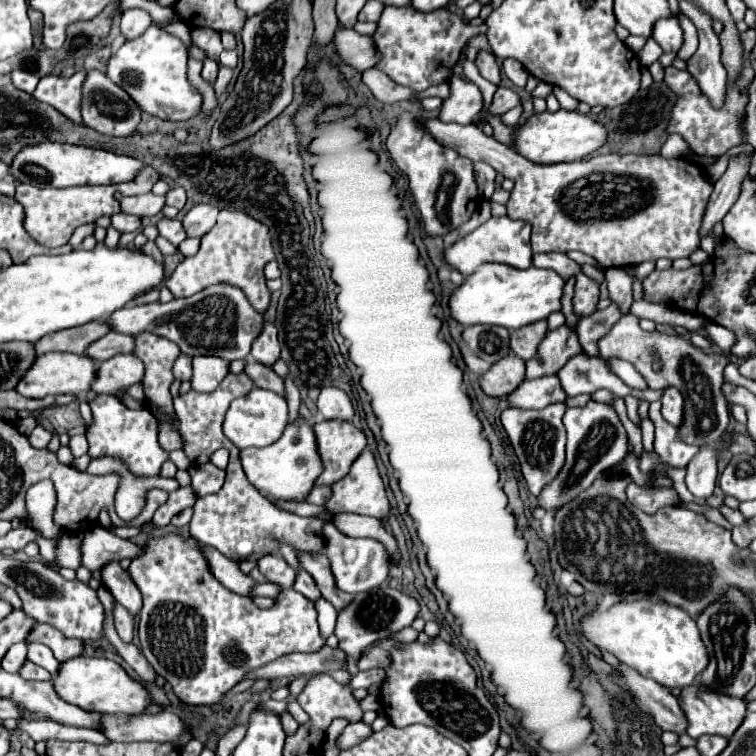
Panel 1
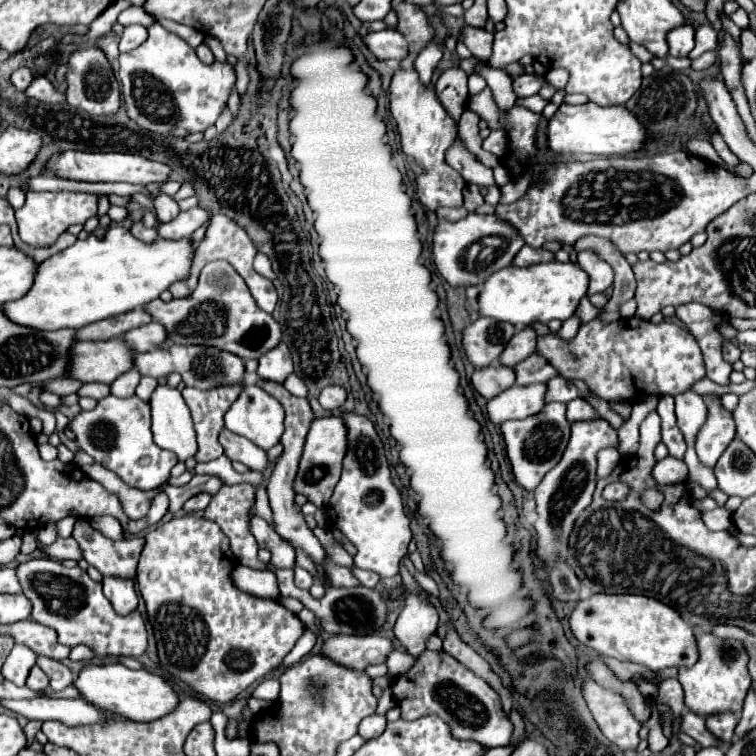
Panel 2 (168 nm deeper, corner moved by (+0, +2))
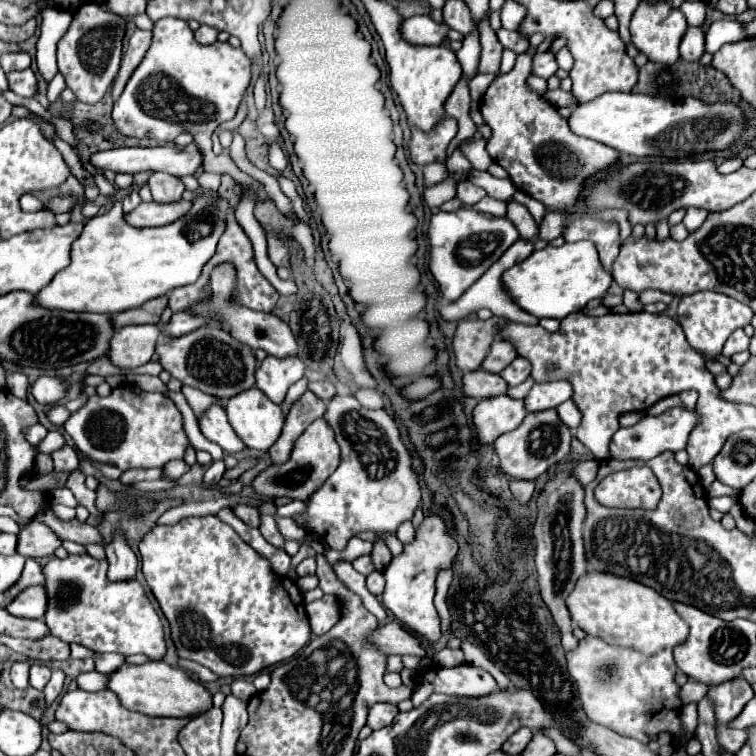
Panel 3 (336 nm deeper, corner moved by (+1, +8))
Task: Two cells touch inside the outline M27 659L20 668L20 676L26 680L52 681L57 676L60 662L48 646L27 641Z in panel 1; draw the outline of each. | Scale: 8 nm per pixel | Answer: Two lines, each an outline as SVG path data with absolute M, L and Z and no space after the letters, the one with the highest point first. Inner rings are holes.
M27 641L26 643L27 659L30 660L30 662L34 662L34 664L38 664L38 667L45 668L45 670L50 672L52 679L56 677L61 663L54 658L50 648L38 642Z
M28 659L22 664L19 673L26 680L52 681L50 672L45 670L45 668L38 667L38 664L34 664L34 662L30 662Z

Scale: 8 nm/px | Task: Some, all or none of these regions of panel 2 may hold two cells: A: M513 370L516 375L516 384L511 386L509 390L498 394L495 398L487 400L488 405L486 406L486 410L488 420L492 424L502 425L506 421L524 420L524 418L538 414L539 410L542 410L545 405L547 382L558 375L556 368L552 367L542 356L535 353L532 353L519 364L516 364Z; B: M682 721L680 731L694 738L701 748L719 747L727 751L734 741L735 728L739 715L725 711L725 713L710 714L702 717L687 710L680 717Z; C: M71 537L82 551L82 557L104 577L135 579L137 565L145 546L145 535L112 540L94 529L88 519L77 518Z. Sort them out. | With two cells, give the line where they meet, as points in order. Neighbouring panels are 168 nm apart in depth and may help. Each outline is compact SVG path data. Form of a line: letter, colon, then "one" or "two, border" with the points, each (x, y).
A: two, border (546, 383), (531, 383), (516, 384)
B: two, border (705, 717), (705, 725), (715, 736), (724, 741), (732, 741)
C: one

